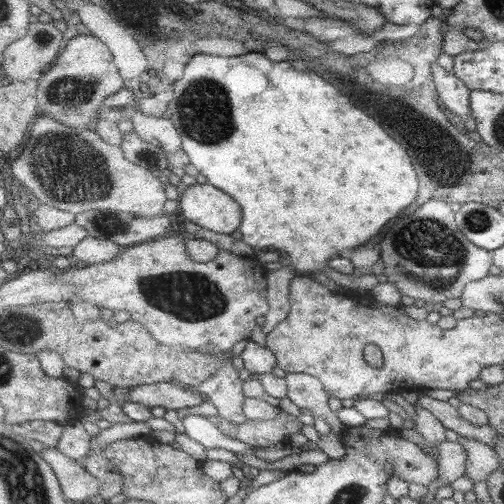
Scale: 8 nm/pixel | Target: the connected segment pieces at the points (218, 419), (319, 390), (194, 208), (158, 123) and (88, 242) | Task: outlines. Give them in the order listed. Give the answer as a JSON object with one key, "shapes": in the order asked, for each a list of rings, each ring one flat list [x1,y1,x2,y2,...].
{"shapes":[[[282,414,273,420,247,419,243,424,235,424,221,415,204,415,216,424,225,436,244,442,253,448,267,448,280,443,287,443,290,434,302,432,298,418]],[[288,373,288,398,297,405,302,411,307,411,313,417,323,417,332,426,332,432,342,436,346,433,348,426,337,416,337,413,329,408,329,396,324,384,317,378,305,373]],[[208,182,187,187,178,201,183,218,210,231,229,235,242,226,241,204]],[[139,108,130,121,134,131,143,140,167,150,167,152,179,152,183,149,182,136,171,120,161,117,145,115]],[[89,236,73,249,72,257,88,266,115,260,119,254,121,248,116,242]]]}

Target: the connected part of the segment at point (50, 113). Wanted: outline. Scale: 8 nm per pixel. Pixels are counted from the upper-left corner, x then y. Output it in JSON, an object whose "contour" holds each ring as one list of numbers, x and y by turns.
{"contour":[[91,34,76,35,65,44,56,63,41,75,39,82,37,98,44,116,53,120,57,118,57,122,77,130,95,129,103,100,125,86,111,49]]}

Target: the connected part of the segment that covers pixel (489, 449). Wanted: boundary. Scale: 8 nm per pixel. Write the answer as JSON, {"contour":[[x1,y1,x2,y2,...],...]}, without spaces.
{"contour":[[459,437,459,441,467,451,466,475,473,482,486,482,495,469,499,468,500,458,497,451,491,445,469,437]]}

